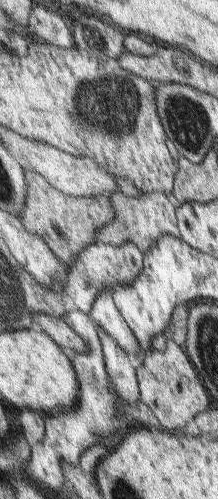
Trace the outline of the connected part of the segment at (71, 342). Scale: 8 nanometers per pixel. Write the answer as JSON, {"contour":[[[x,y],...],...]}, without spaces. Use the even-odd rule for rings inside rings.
{"contour":[[[37,313],[34,317],[35,327],[50,335],[63,349],[73,352],[86,352],[88,345],[65,321],[46,313]]]}

